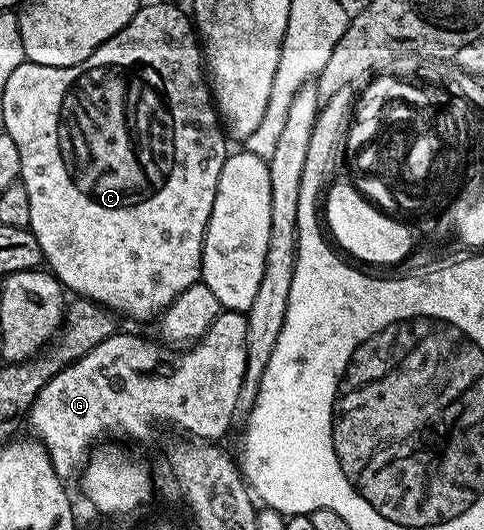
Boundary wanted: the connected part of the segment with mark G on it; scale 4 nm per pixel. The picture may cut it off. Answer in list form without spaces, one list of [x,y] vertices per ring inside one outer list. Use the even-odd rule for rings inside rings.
[[[220,311],[219,317],[209,326],[209,330],[205,330],[203,336],[194,341],[190,346],[175,347],[164,346],[158,339],[146,340],[143,336],[130,336],[123,330],[116,331],[115,335],[105,338],[105,342],[97,342],[97,346],[93,346],[93,350],[89,350],[89,354],[85,354],[81,358],[77,358],[69,366],[65,366],[53,378],[49,378],[49,382],[45,382],[45,386],[35,396],[35,401],[31,404],[29,413],[29,421],[31,420],[31,428],[34,439],[39,440],[45,446],[45,450],[49,454],[49,458],[53,462],[53,470],[57,470],[57,474],[64,478],[70,478],[71,475],[78,473],[84,462],[88,459],[89,453],[98,445],[98,440],[102,436],[117,434],[119,436],[127,435],[131,440],[147,440],[151,436],[151,431],[155,428],[155,423],[160,420],[163,424],[172,424],[175,428],[180,428],[180,433],[186,434],[188,437],[196,440],[205,440],[208,442],[219,442],[219,439],[226,434],[231,428],[231,415],[237,412],[237,394],[241,392],[241,382],[245,374],[245,334],[247,333],[247,317],[242,312]]]

